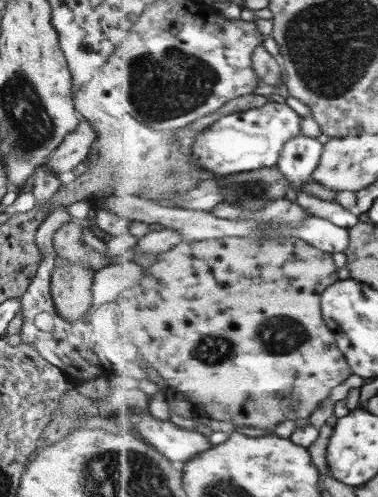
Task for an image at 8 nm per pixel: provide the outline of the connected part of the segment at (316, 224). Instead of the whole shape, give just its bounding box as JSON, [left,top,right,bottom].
[280,216,350,253]

